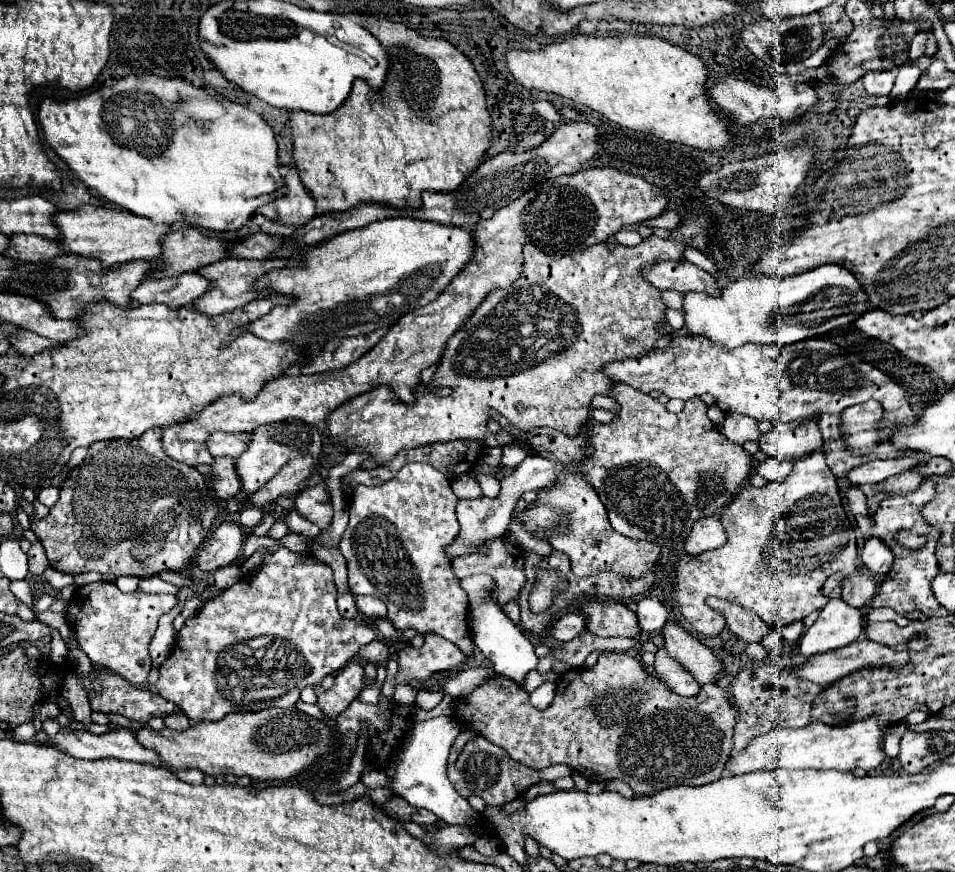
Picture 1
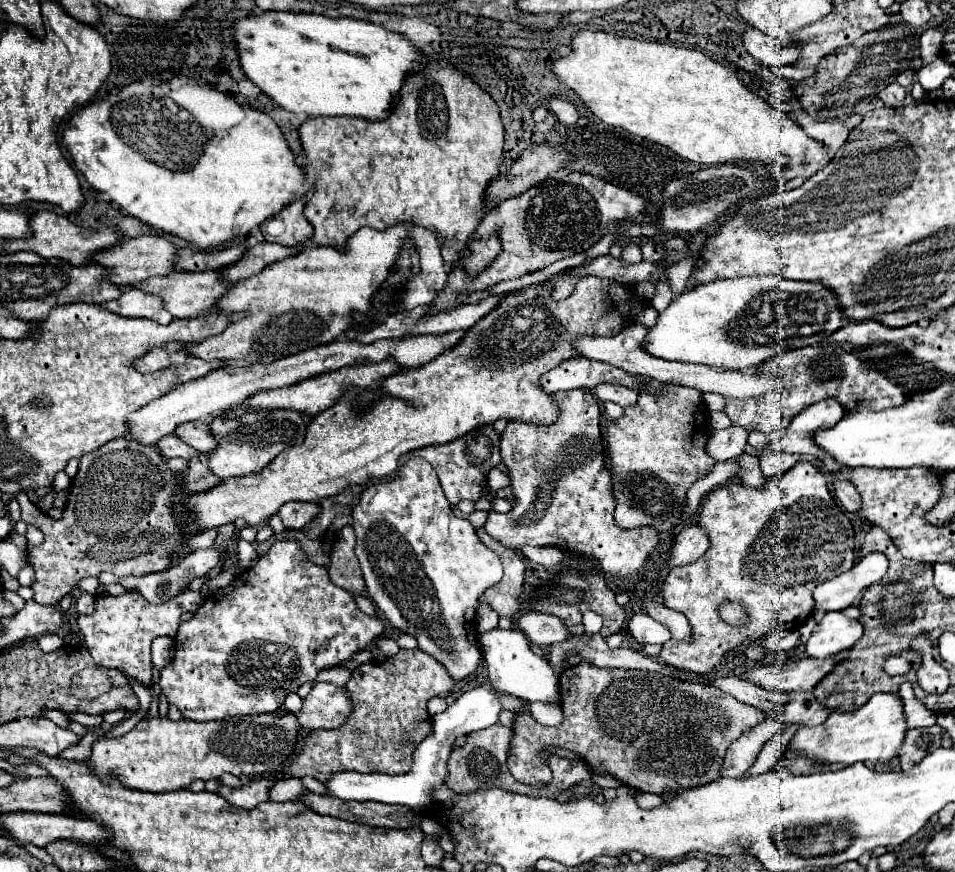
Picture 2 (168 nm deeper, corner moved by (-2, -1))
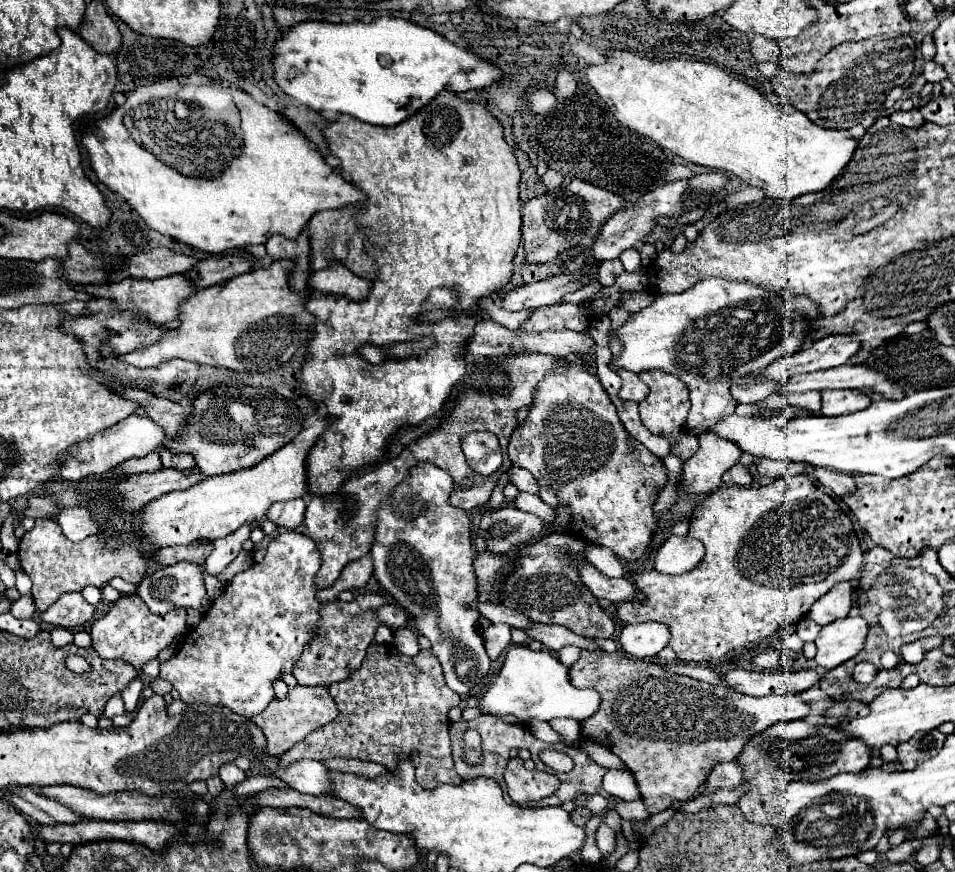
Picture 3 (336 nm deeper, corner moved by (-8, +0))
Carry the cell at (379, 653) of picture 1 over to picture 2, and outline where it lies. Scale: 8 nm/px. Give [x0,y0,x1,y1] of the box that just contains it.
[375,638,399,658]

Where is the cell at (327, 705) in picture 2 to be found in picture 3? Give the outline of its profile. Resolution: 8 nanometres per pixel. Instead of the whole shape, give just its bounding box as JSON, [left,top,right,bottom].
[251,685,337,755]

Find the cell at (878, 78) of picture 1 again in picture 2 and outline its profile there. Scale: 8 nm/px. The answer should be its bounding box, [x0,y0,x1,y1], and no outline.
[879,82,905,108]

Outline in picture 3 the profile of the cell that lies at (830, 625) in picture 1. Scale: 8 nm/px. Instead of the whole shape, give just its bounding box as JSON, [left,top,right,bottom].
[815,617,869,669]

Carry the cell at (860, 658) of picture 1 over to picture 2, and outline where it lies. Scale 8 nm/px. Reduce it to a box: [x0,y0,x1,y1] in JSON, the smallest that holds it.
[747,656,837,692]

